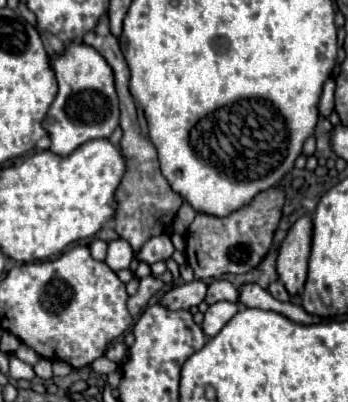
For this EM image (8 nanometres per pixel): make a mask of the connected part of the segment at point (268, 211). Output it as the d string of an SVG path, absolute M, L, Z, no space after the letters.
M281 186L269 188L253 198L245 208L231 212L225 218L197 214L185 236L185 258L193 268L197 280L219 278L223 274L247 274L267 254L273 242L273 234L281 220L281 208L285 204L285 190Z

